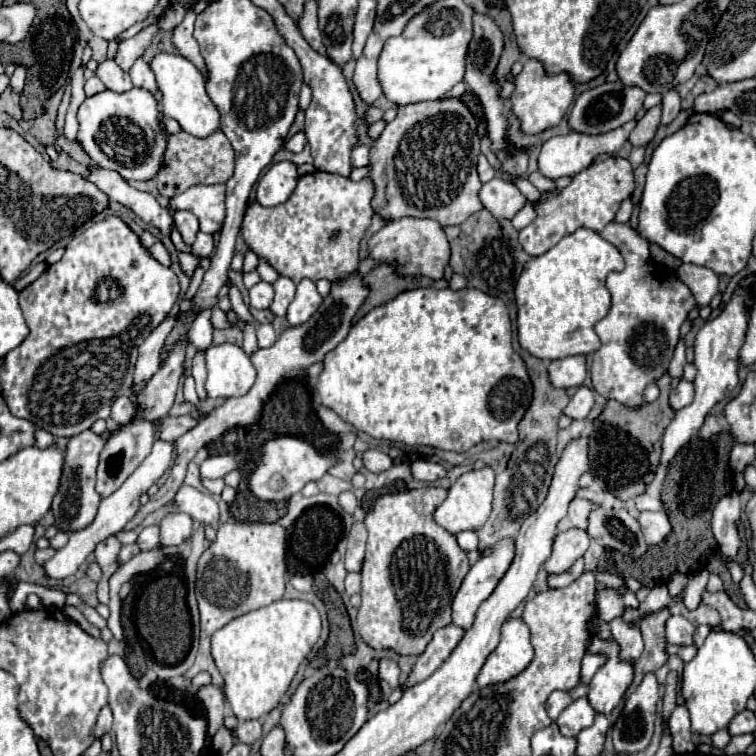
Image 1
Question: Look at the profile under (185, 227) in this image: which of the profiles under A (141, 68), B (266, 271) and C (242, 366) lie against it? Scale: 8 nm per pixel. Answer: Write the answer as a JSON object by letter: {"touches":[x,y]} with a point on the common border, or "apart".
{"A":"apart","B":"apart","C":"apart"}

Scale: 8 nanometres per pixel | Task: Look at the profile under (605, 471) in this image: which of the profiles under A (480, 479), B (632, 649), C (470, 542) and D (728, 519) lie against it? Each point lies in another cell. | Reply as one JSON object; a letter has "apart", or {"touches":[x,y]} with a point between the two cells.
{"A":"apart","B":"apart","C":"apart","D":"apart"}

